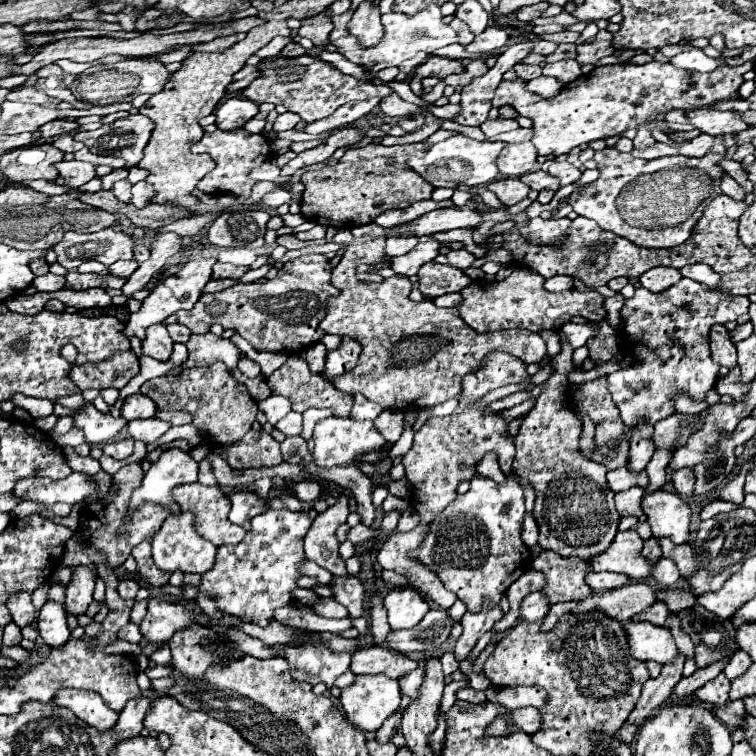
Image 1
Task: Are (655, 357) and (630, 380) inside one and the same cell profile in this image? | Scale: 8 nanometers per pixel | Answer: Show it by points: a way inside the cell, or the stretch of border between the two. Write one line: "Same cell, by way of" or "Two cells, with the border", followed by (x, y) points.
Same cell, by way of (646, 368)

